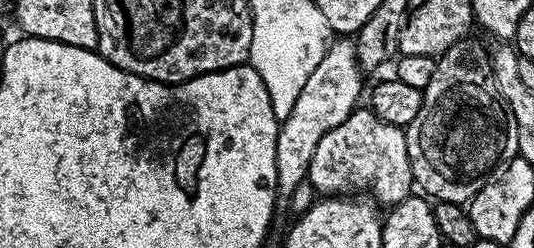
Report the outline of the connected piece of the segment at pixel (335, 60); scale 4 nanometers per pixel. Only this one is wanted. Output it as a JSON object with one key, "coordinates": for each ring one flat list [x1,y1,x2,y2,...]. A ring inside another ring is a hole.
{"coordinates":[[347,36,336,37,325,56,321,56,321,64,317,64,309,80,305,80,305,88,301,88,293,112,282,119,277,136,277,194,280,199,289,197,299,185,307,182,309,164,313,152,317,152,317,144,321,144,321,136,337,128,337,124,341,124,341,120,349,117,360,105,363,78,365,74,359,68,354,41]]}

